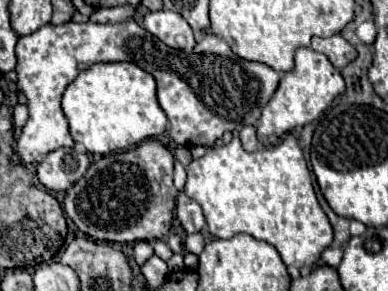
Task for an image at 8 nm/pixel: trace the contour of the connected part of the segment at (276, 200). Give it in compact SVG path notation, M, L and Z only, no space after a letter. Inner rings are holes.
M286 134L277 145L259 148L257 152L245 152L235 136L225 146L207 148L203 158L187 166L185 194L203 208L213 236L233 238L235 234L247 232L275 246L287 266L313 266L321 252L333 242L334 233L317 202L319 194L323 194L310 164L310 147L304 147L303 152L291 134Z

